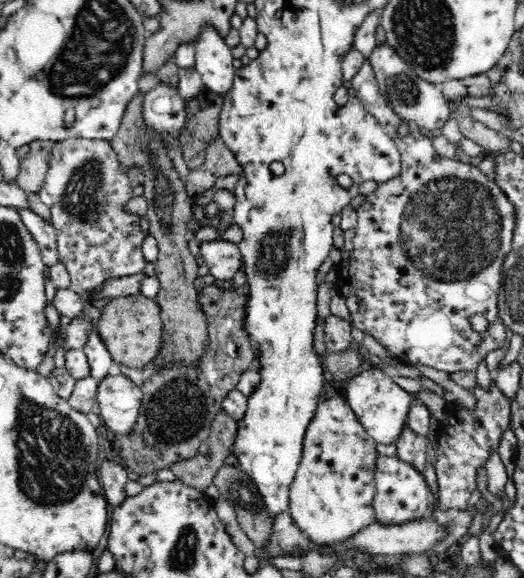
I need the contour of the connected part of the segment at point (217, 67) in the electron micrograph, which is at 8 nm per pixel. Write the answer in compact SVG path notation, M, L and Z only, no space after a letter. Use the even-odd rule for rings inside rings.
M206 26L198 36L195 43L196 61L195 71L201 76L204 88L214 94L224 97L233 89L235 69L233 63L235 58L232 56L231 48L225 43L225 39L216 31L214 26Z

